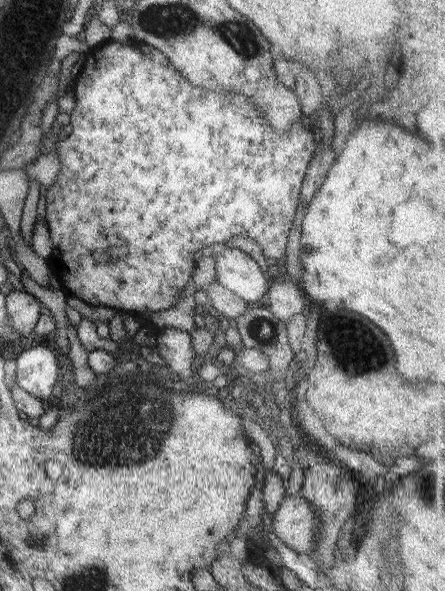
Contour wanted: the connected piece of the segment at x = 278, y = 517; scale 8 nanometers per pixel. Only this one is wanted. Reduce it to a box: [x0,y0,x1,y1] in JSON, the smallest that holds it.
[271,494,319,554]

